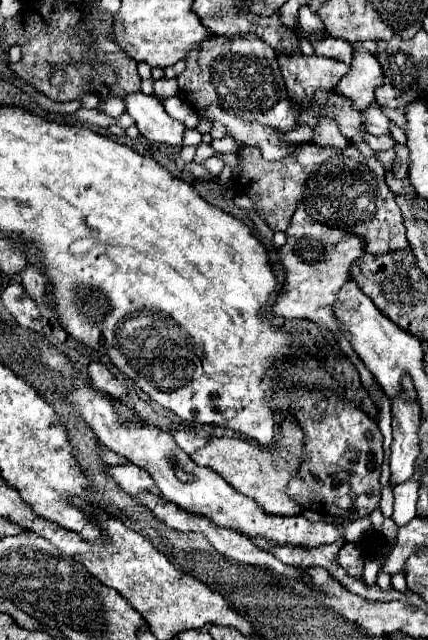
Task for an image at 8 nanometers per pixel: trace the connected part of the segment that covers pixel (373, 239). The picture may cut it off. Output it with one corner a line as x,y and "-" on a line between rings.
308,142
306,148
298,148
298,156
288,156
282,162
268,162
258,148
250,146
242,148
242,156
244,166
236,188
258,206
260,218
274,232
286,230
298,202
304,202
306,212
310,212
314,220
346,232
358,232
366,240
370,254
410,252
400,208
384,182
386,170
378,158
364,158
354,146
334,150
312,142

